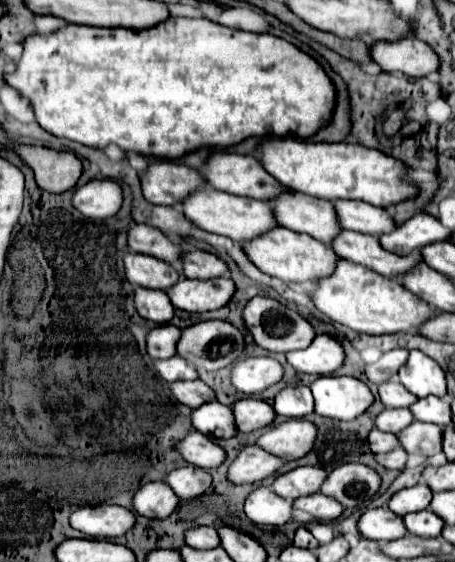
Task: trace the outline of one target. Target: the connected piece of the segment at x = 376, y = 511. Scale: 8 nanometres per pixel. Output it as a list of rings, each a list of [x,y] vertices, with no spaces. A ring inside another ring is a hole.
[[[372,508],[360,516],[358,532],[364,538],[376,540],[376,542],[388,542],[394,538],[402,538],[408,530],[402,518],[398,518],[388,508]]]

